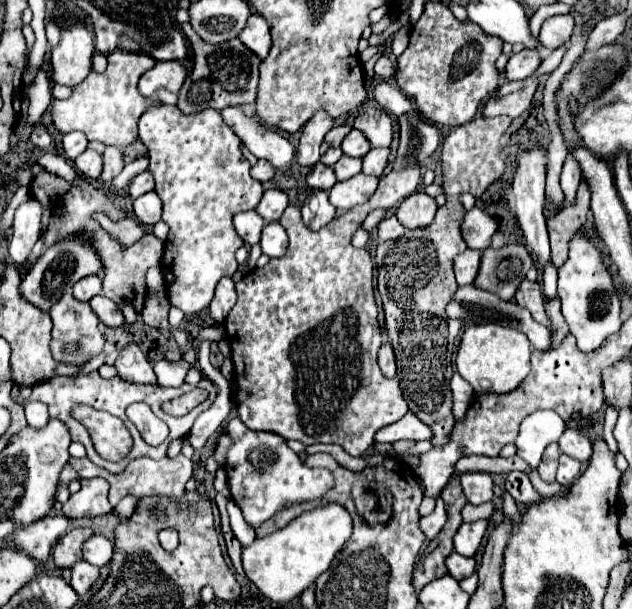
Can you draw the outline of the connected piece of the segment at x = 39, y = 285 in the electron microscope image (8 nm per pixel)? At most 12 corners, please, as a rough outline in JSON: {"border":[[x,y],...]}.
{"border":[[57,243],[19,285],[49,313],[79,279],[103,271],[95,251]]}

